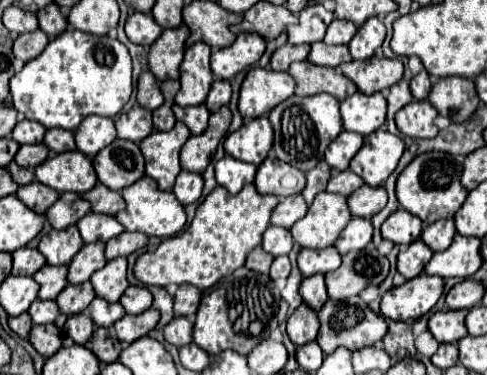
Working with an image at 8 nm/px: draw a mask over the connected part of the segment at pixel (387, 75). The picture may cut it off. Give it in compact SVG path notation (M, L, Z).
M377 55L365 61L343 63L339 69L365 95L373 95L377 91L389 89L391 85L399 83L399 79L403 77L403 63L399 59L387 59Z

